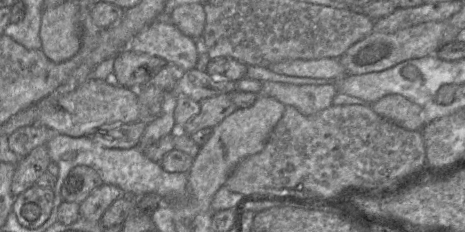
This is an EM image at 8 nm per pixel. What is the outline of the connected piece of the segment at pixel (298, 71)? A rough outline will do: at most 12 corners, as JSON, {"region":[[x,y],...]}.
{"region":[[339,58],[284,60],[267,68],[297,77],[340,78]]}

